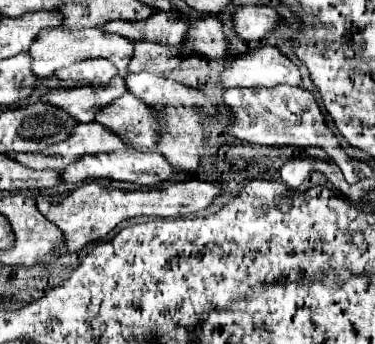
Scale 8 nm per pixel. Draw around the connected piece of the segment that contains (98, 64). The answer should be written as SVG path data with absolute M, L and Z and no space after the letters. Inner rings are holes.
M93 59L87 63L77 63L57 71L57 77L63 81L75 81L77 85L107 85L117 75L115 67L107 59Z

